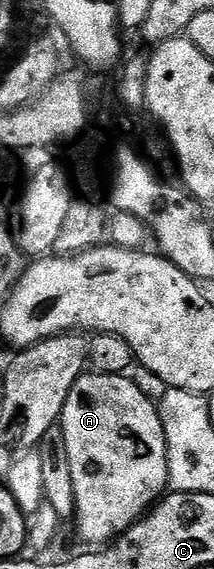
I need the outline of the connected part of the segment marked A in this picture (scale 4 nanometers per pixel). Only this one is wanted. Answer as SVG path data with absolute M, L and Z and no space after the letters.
M85 372L77 378L74 388L66 396L64 410L60 414L58 423L64 431L66 453L69 456L70 475L73 481L73 500L75 502L74 523L76 530L88 542L92 544L108 544L120 537L124 531L128 530L144 517L146 511L169 489L169 475L167 462L167 440L164 435L162 420L157 410L157 403L143 394L142 390L124 374L97 374L95 372Z

